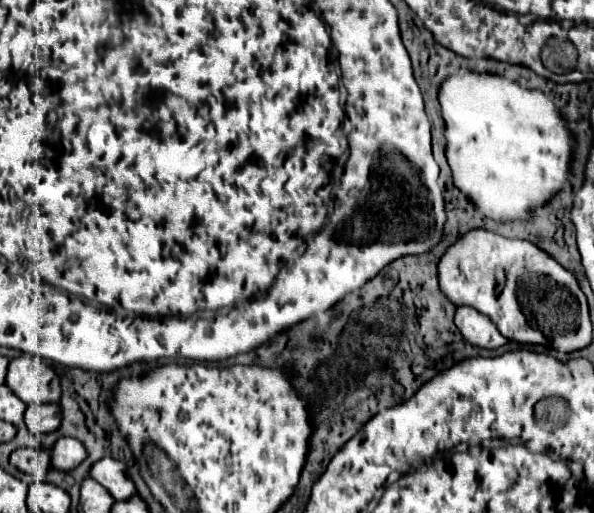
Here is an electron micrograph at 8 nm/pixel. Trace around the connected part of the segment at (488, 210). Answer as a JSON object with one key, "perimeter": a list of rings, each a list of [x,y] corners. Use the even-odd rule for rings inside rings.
{"perimeter":[[[468,71],[446,79],[438,99],[446,121],[446,157],[452,167],[452,179],[486,217],[496,221],[524,219],[532,209],[542,207],[544,201],[552,199],[552,195],[566,183],[570,173],[572,137],[566,119],[542,91],[524,89],[514,81],[500,79],[500,75]]]}

